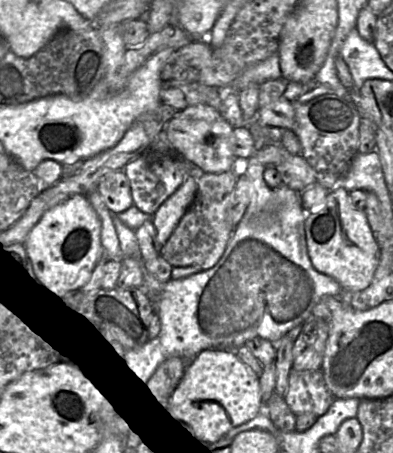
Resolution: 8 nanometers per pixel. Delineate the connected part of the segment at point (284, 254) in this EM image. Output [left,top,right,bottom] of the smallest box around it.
[124,154,344,384]

